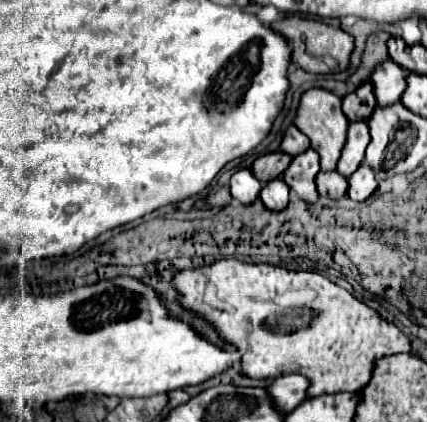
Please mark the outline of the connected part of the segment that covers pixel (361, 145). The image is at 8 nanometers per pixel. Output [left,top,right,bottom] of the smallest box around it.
[336,122,370,176]

